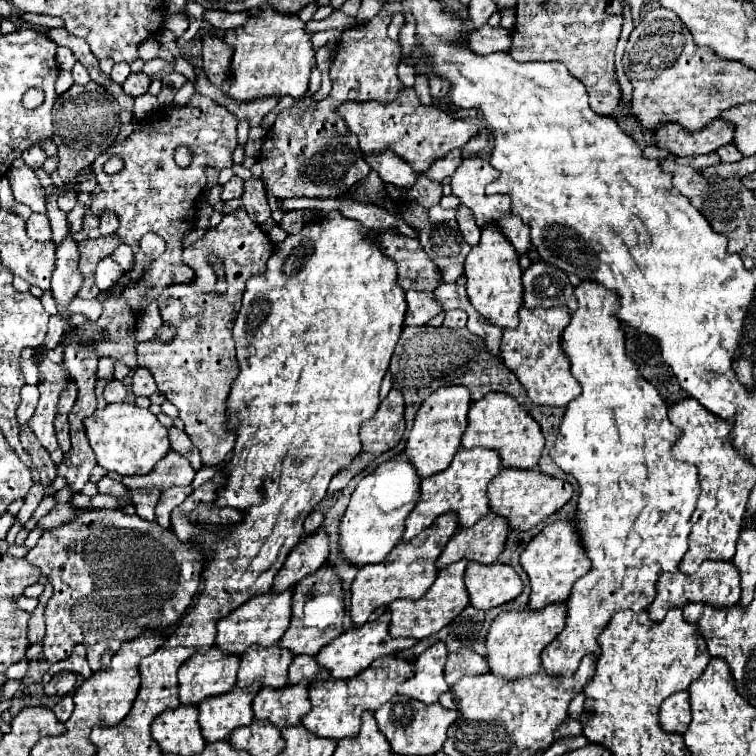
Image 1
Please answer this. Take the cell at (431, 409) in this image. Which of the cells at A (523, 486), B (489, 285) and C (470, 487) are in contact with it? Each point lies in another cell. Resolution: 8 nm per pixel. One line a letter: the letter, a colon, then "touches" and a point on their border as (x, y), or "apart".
A: apart
B: apart
C: touches (445, 467)

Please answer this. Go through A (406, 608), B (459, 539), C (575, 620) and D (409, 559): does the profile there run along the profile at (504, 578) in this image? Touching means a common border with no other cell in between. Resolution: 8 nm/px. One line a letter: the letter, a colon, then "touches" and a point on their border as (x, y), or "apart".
A: touches (464, 583)
B: touches (481, 562)
C: apart
D: apart

